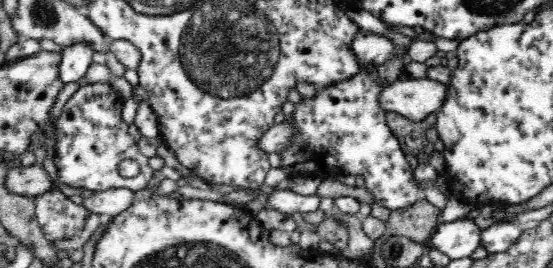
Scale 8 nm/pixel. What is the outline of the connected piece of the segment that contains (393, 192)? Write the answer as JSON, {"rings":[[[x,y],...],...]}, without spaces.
{"rings":[[[361,29],[353,36],[351,49],[353,49],[355,61],[359,65],[359,70],[353,74],[353,77],[335,82],[335,84],[317,86],[312,97],[301,96],[301,100],[294,104],[294,112],[285,115],[283,123],[287,123],[293,129],[293,138],[287,148],[278,151],[280,155],[279,168],[286,174],[285,178],[313,176],[313,178],[320,178],[321,182],[328,178],[337,178],[342,174],[354,176],[361,174],[365,180],[365,186],[375,197],[374,202],[377,202],[379,206],[385,206],[388,209],[411,206],[423,195],[411,179],[413,170],[405,159],[405,153],[399,147],[397,137],[387,126],[385,110],[379,105],[380,92],[397,80],[389,81],[374,75],[379,66],[399,58],[395,43],[383,34]]]}

